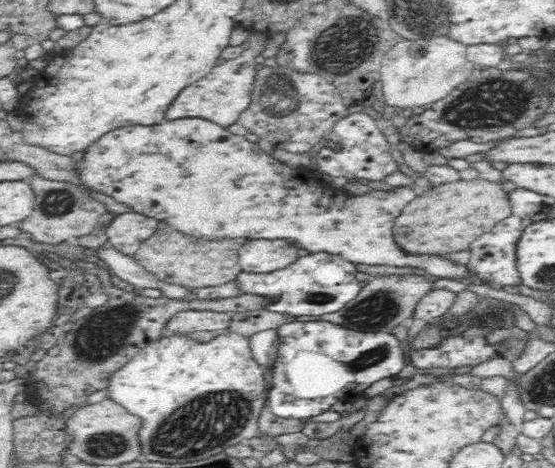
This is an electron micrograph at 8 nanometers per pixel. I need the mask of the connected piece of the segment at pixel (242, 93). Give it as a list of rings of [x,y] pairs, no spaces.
[[[253,43],[245,47],[241,56],[217,65],[207,77],[196,81],[183,89],[179,97],[169,105],[165,111],[165,117],[169,121],[181,119],[181,117],[201,117],[217,123],[221,127],[233,125],[239,119],[239,113],[243,113],[249,105],[249,93],[252,92],[254,78],[257,73],[255,65],[257,57],[265,49],[265,43]]]

